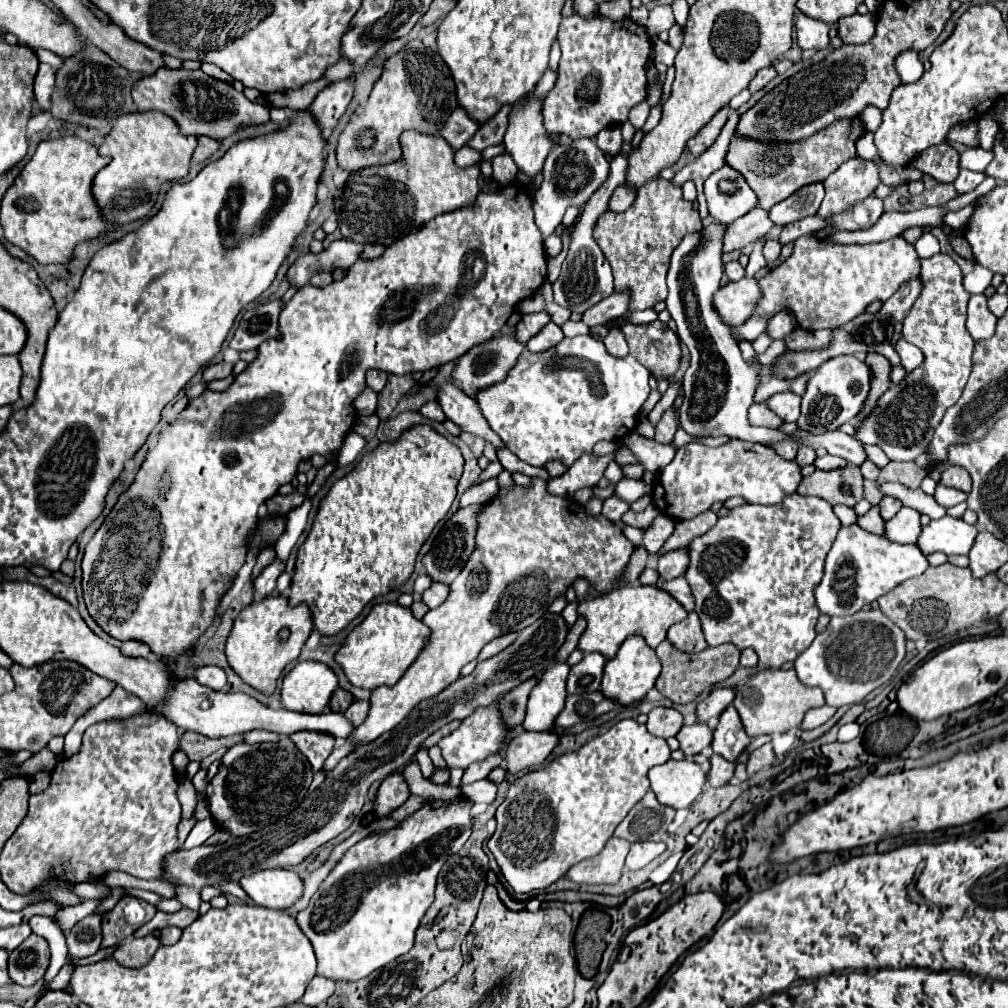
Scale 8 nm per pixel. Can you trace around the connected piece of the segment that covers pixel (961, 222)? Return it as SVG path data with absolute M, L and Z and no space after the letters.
M975 199L973 203L969 203L967 207L963 207L963 209L959 209L959 211L949 211L949 213L945 213L945 215L943 215L944 224L956 230L965 228L969 217L973 215L973 211L975 211L977 205L979 205L979 203L977 203L977 199Z

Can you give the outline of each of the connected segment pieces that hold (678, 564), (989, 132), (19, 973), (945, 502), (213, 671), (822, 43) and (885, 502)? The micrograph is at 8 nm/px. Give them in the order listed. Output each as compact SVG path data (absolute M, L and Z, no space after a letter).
M675 549L675 551L659 555L657 573L661 579L665 579L665 581L675 579L675 577L683 575L683 569L687 569L687 551L685 549Z
M989 117L979 119L979 147L985 149L985 151L991 151L993 149L993 143L995 143L997 131L999 131L997 121L993 121Z
M27 937L9 955L9 977L17 985L35 985L47 971L49 965L49 945L43 937Z
M937 485L935 489L935 501L943 507L953 507L957 503L963 503L967 499L967 493L959 491L959 489L951 489L951 487L943 487L943 485Z
M215 665L195 669L195 679L201 685L211 687L215 691L223 691L223 687L225 687L225 671L221 667L215 667Z
M797 13L795 29L797 29L797 43L801 49L829 47L829 25L827 23L811 19L803 13Z
M883 497L881 501L879 501L879 513L881 513L881 517L883 517L883 521L887 521L887 519L891 519L899 509L903 507L903 503L899 501L899 499L895 499L895 497Z

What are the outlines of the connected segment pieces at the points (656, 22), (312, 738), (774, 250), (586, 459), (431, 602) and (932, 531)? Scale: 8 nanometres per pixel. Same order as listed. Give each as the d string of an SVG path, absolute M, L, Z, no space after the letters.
M655 7L649 13L647 31L653 39L657 39L657 35L661 31L669 31L673 25L675 25L675 19L673 19L673 13L671 13L671 7Z
M295 733L295 735L291 735L291 741L309 759L313 773L323 769L323 763L329 757L333 743L335 743L335 739L323 737L323 733Z
M767 239L765 245L763 245L763 255L765 255L765 261L767 263L773 263L781 253L781 243L779 241L773 241L773 239Z
M587 453L583 457L579 457L579 461L575 461L575 465L571 465L561 477L549 479L547 489L553 495L561 495L561 497L573 497L573 493L581 487L593 487L597 485L597 481L603 477L603 471L607 469L607 465L611 463L611 455L595 455L595 453Z
M431 583L431 587L423 591L423 603L429 605L431 609L433 609L433 607L439 607L439 605L447 599L447 593L449 593L449 587L447 587L447 585Z
M941 517L923 527L919 537L919 549L923 553L941 551L945 555L967 555L975 543L977 527L955 517Z

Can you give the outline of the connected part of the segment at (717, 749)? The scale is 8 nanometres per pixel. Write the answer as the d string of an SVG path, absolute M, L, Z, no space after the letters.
M731 705L721 713L719 723L715 727L715 737L711 743L713 753L725 757L727 761L737 761L739 753L751 743L751 739L747 737L743 723L739 721L735 709L731 709Z

